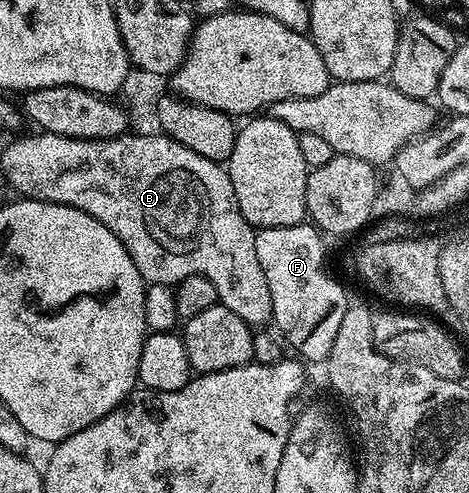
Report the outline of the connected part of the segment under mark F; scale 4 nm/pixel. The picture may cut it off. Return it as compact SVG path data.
M303 223L258 229L254 238L256 259L260 259L264 279L268 279L268 291L272 291L272 321L275 326L278 324L281 340L289 348L291 345L303 362L325 362L332 343L336 343L336 331L340 331L348 298L345 287L326 270L323 234L313 224Z

